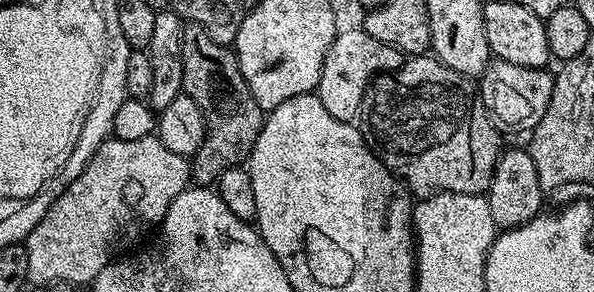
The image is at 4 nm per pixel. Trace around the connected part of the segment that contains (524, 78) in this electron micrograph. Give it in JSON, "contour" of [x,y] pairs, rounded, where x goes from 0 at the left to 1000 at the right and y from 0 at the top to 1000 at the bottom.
{"contour":[[[827,202],[825,223],[808,264],[811,284],[808,349],[818,366],[818,387],[833,428],[847,442],[860,438],[862,449],[880,452],[880,459],[897,452],[909,404],[916,404],[916,377],[923,377],[923,349],[929,336],[933,260],[923,250],[919,233],[869,226],[869,212]]]}

